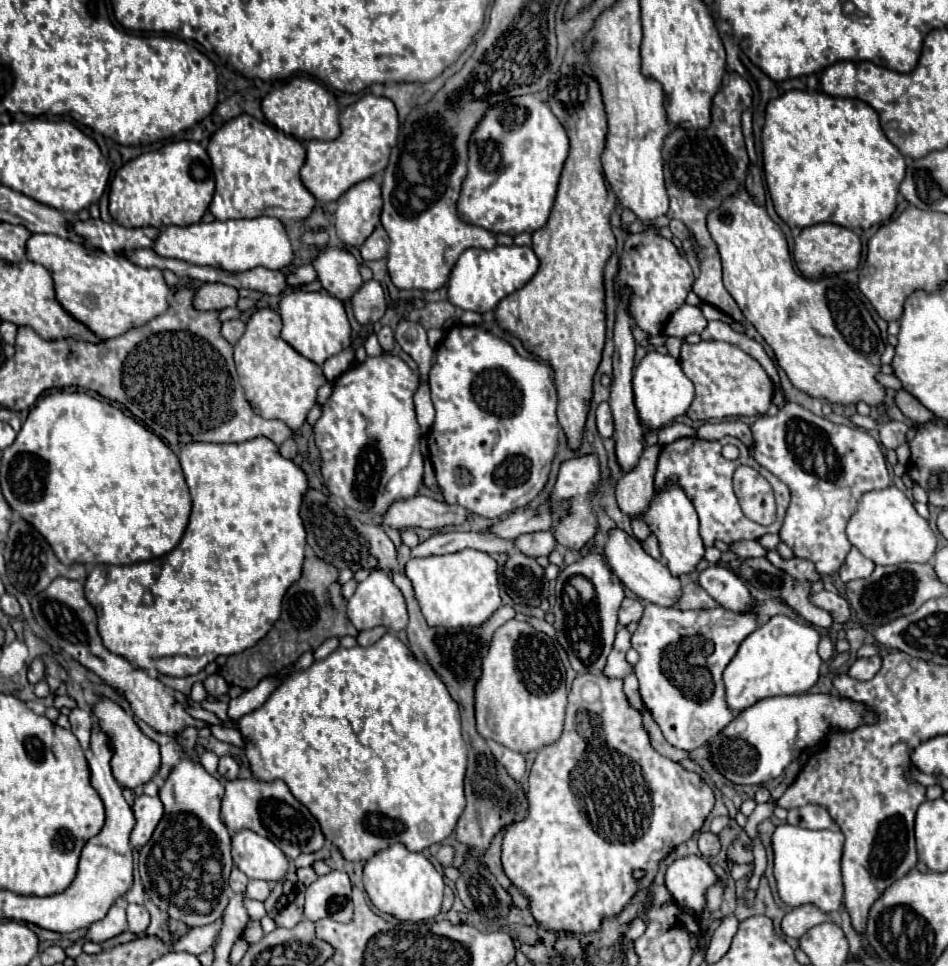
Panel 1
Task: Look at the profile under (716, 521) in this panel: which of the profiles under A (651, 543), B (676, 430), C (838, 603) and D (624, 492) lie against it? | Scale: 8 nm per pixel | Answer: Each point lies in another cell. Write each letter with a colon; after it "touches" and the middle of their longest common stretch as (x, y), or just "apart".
A: apart
B: touches (678, 439)
C: apart
D: touches (656, 467)

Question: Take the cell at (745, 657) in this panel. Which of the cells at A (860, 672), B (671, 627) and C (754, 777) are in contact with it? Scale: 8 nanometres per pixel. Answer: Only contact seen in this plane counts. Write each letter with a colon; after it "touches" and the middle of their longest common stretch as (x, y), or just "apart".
A: apart
B: touches (725, 668)
C: touches (770, 697)

